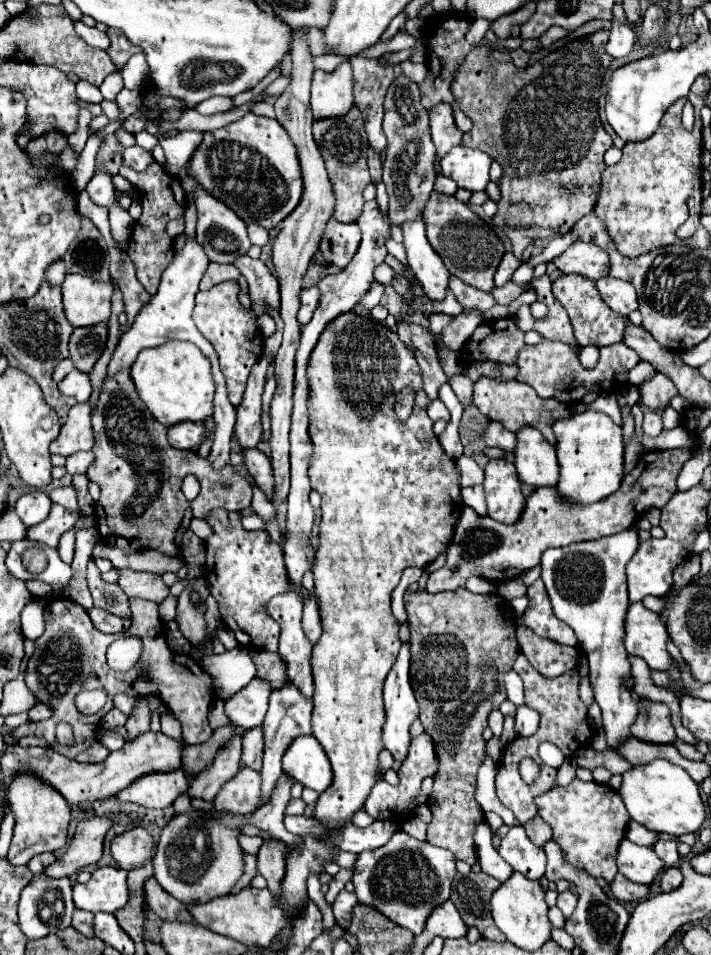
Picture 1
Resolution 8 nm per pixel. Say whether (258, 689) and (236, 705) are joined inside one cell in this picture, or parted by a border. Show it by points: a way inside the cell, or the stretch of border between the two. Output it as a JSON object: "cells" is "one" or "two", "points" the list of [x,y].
{"cells":"one","points":[[253,706]]}

